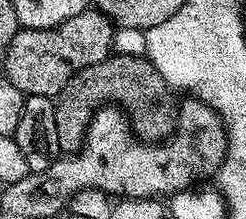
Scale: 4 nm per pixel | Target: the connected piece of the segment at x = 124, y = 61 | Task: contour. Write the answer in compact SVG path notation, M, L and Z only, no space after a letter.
M112 53L105 61L97 61L97 65L89 65L81 69L81 73L74 75L58 95L54 96L55 116L57 117L57 141L60 152L74 153L83 146L83 138L87 136L87 127L91 124L91 118L101 107L118 105L125 109L136 132L140 136L150 137L159 141L171 134L177 126L177 99L174 99L173 88L163 79L148 58L141 56L125 56Z

